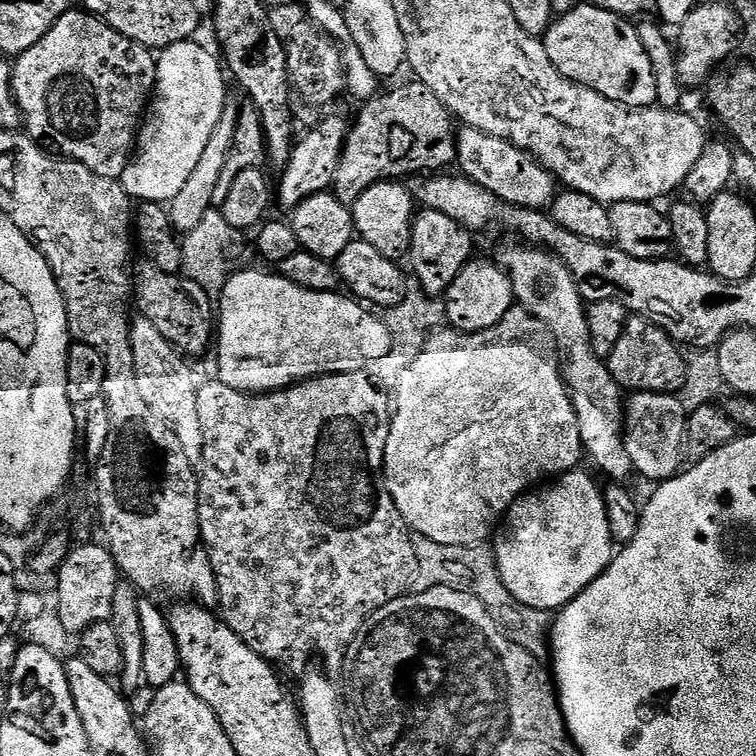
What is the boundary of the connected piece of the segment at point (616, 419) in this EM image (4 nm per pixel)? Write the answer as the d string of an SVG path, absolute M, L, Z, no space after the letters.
M520 242L509 244L512 244L509 248L501 250L498 263L510 278L515 303L528 311L529 316L543 322L556 341L564 383L568 385L572 405L578 414L578 428L587 459L592 459L609 476L609 481L627 481L634 469L624 441L626 400L618 382L611 377L607 363L592 352L586 302L580 297L570 270L557 256Z

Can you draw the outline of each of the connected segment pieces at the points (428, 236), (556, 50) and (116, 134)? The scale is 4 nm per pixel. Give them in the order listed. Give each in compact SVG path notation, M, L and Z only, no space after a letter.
M425 208L423 210L417 211L413 221L412 221L412 251L410 253L410 261L412 260L412 272L411 275L414 277L415 280L415 276L416 275L416 280L418 283L420 283L420 288L419 291L421 293L423 293L423 295L425 296L431 296L433 298L440 298L443 297L444 293L447 292L448 288L450 287L450 285L452 285L452 283L454 282L454 278L458 278L458 274L468 265L468 261L473 259L474 256L474 252L472 252L472 240L474 240L474 236L473 233L469 232L467 228L463 228L461 224L459 224L458 222L454 222L454 218L446 218L446 214L438 214L438 210L430 210L429 208Z
M580 2L570 14L556 16L542 39L550 62L570 82L586 86L626 108L651 108L656 104L654 66L646 58L646 49L631 19Z
M83 10L62 14L42 42L34 42L11 65L12 99L20 112L23 131L37 142L49 140L63 159L78 162L102 178L119 180L134 151L142 117L156 86L156 62L153 49L118 34L96 16Z

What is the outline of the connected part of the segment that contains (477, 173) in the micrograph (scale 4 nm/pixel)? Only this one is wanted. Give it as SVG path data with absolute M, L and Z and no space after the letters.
M464 126L456 132L456 164L467 180L523 208L547 209L558 192L556 177L528 152L514 146L506 138L494 138L494 134L486 134L477 128Z

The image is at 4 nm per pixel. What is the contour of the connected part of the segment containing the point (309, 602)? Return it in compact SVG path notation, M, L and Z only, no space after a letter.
M367 371L336 372L333 376L317 376L297 382L291 388L278 392L253 394L239 392L226 386L219 378L209 384L201 383L198 394L198 422L202 422L202 465L198 472L200 481L200 538L208 551L210 566L218 582L218 612L225 624L269 664L304 664L315 652L321 652L330 663L341 663L346 649L364 623L382 606L397 600L409 591L413 576L417 572L416 551L412 545L413 533L399 513L398 506L384 484L384 459L386 458L387 436L390 434L393 405Z

